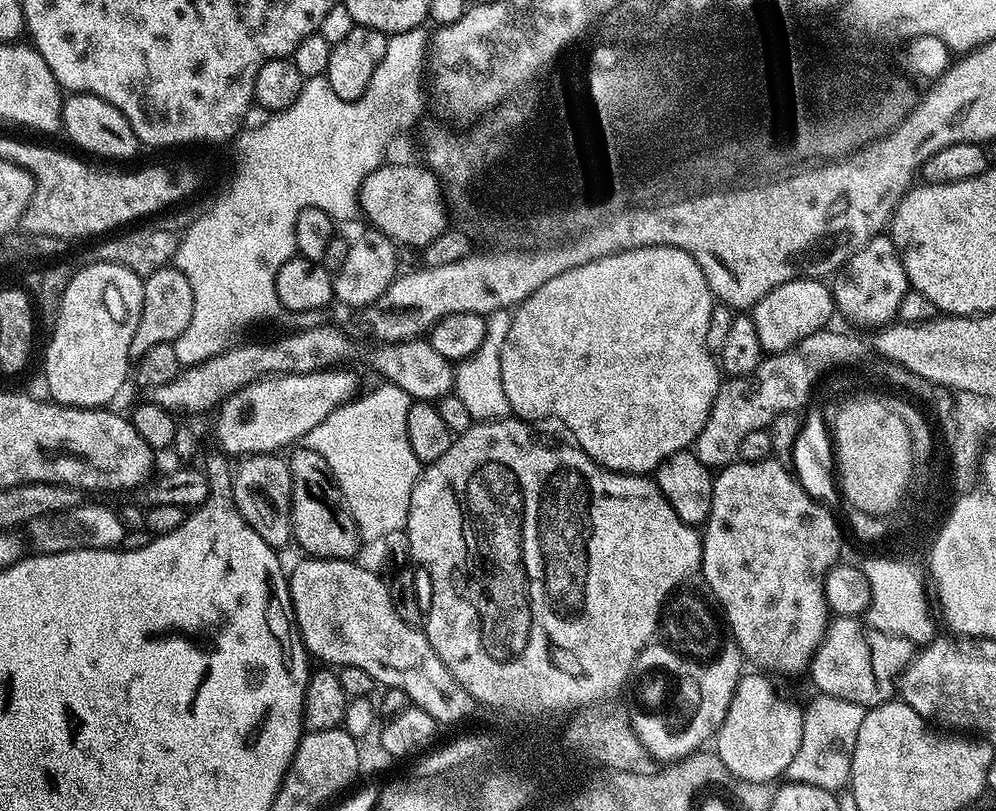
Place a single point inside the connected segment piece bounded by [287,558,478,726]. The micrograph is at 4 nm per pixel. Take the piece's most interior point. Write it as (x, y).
(344, 614)

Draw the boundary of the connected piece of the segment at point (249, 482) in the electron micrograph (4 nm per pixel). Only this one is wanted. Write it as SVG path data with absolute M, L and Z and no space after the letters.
M253 454L243 457L235 465L234 479L230 487L232 487L232 496L236 499L235 507L244 523L249 524L252 532L258 534L258 538L266 542L270 548L283 549L283 544L292 540L292 479L287 459L280 454Z

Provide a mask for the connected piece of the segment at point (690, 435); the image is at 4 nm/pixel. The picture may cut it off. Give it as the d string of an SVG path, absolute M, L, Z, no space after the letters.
M666 246L626 250L613 256L598 258L586 266L566 270L566 274L558 274L558 278L550 278L546 286L534 290L534 294L530 294L530 298L523 300L512 312L510 334L506 334L506 342L500 351L502 390L506 390L506 398L512 407L511 415L529 422L544 420L547 416L557 416L572 431L571 439L575 447L584 451L601 467L619 473L655 473L658 465L667 456L685 451L689 446L695 445L702 426L706 426L706 418L720 389L721 369L713 353L706 348L706 330L710 330L713 303L712 291L698 262L694 262L690 254Z

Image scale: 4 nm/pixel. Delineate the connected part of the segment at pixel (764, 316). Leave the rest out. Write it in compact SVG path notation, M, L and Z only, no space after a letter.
M805 278L791 280L766 294L751 309L754 326L758 326L758 342L762 342L765 353L779 354L789 351L800 344L810 334L825 331L829 327L828 319L834 313L832 289L823 279Z

